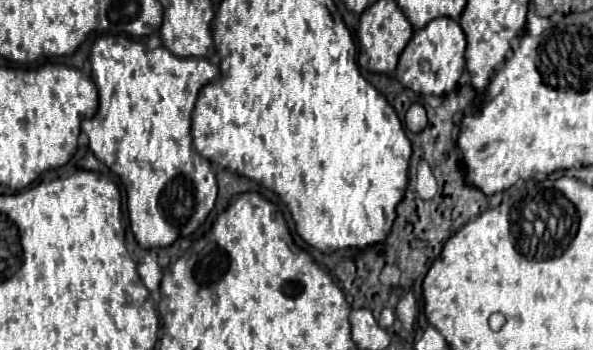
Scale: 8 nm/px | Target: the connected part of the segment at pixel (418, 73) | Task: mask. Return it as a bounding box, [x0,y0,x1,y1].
[397,18,465,96]

